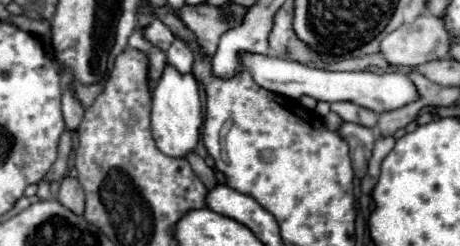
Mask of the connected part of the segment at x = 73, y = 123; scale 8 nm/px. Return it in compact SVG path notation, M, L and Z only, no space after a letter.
M65 91L63 93L63 117L65 117L65 125L67 129L77 129L77 125L81 123L83 119L83 107L81 103L73 97L71 91Z

